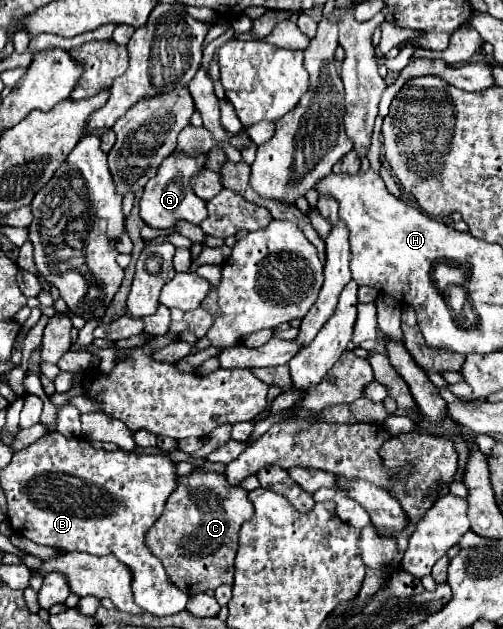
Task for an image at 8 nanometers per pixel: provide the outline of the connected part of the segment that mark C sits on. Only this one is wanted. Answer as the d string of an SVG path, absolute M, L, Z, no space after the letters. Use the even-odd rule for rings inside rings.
M197 467L193 473L179 477L177 489L165 503L161 517L145 535L147 547L161 559L171 583L187 595L213 591L233 581L233 561L239 529L253 517L253 507L243 487L231 487L221 473ZM193 549L215 549L193 551Z

